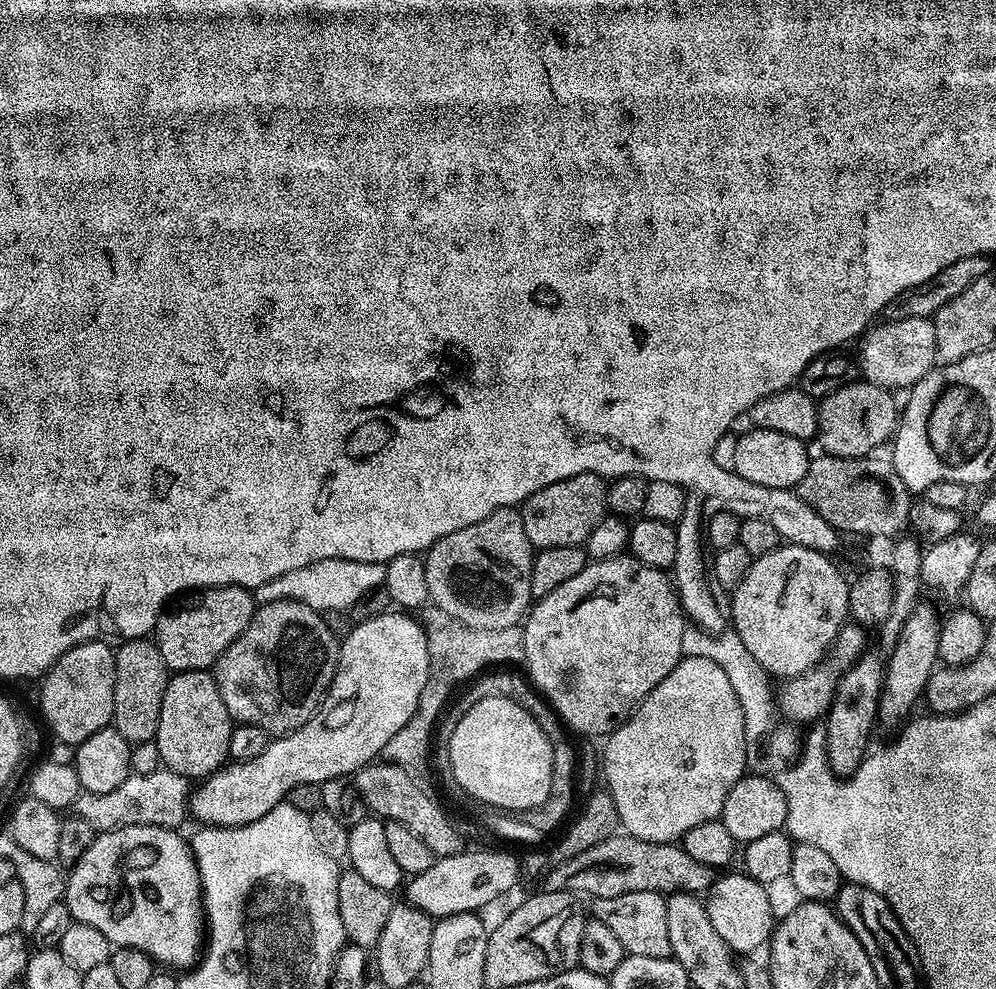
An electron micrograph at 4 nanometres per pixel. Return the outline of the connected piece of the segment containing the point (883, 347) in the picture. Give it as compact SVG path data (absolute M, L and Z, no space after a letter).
M926 316L883 323L869 327L859 341L859 344L861 343L860 356L858 355L860 376L879 388L911 389L912 385L917 384L937 363L934 323Z

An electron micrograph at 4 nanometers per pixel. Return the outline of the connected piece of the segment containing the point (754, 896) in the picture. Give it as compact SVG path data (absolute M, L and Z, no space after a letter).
M737 870L733 876L721 875L708 889L706 907L710 918L710 926L714 926L714 930L718 932L718 938L722 938L722 942L726 942L726 946L732 949L733 953L756 952L759 948L761 951L771 940L774 916L772 920L772 900L768 897L768 892L769 889L765 885L760 884L754 878L750 878L740 870Z

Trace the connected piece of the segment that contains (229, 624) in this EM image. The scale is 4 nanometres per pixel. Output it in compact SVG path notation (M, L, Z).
M242 586L205 588L199 596L200 601L193 608L169 611L156 621L154 643L165 668L173 673L211 669L217 658L247 630L258 607L253 589Z

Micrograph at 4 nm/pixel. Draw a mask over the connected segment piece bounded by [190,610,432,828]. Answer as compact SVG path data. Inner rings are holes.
M389 610L378 618L356 624L345 640L343 637L332 684L314 715L298 730L269 739L266 750L262 750L258 758L229 763L207 777L197 787L201 788L191 793L191 819L214 828L241 828L250 822L258 822L258 818L270 814L274 806L285 803L294 786L321 785L339 776L348 778L373 763L383 753L386 742L414 718L414 710L418 710L420 695L432 670L428 633L424 631L423 623L412 616L415 615Z

